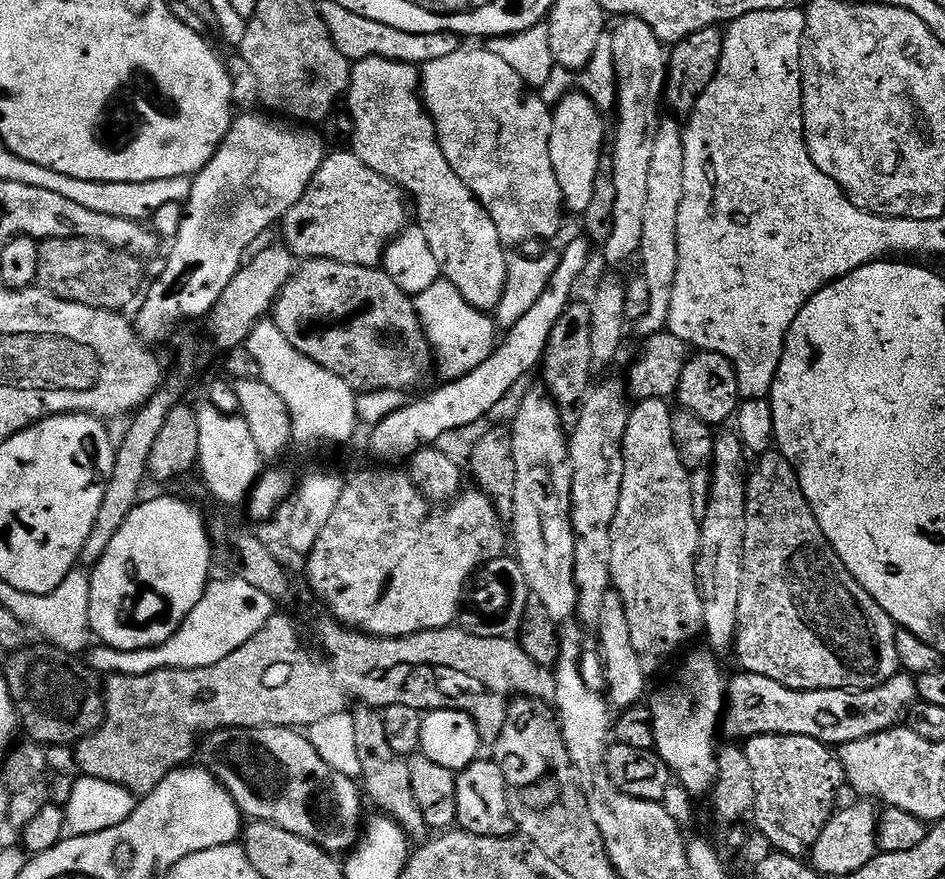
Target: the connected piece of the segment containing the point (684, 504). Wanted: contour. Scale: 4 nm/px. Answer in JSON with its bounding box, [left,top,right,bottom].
[610,400,704,661]

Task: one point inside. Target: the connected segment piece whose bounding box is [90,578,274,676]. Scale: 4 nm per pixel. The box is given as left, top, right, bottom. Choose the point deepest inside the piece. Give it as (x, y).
(231, 612)

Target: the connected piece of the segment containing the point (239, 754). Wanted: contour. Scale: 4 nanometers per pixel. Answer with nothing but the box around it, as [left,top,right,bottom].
[198,728,333,849]

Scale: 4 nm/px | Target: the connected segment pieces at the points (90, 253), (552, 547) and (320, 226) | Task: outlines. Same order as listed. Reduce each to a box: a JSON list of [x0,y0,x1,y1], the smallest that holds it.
[[36,238,140,313],[510,392,576,622],[278,150,408,268]]

